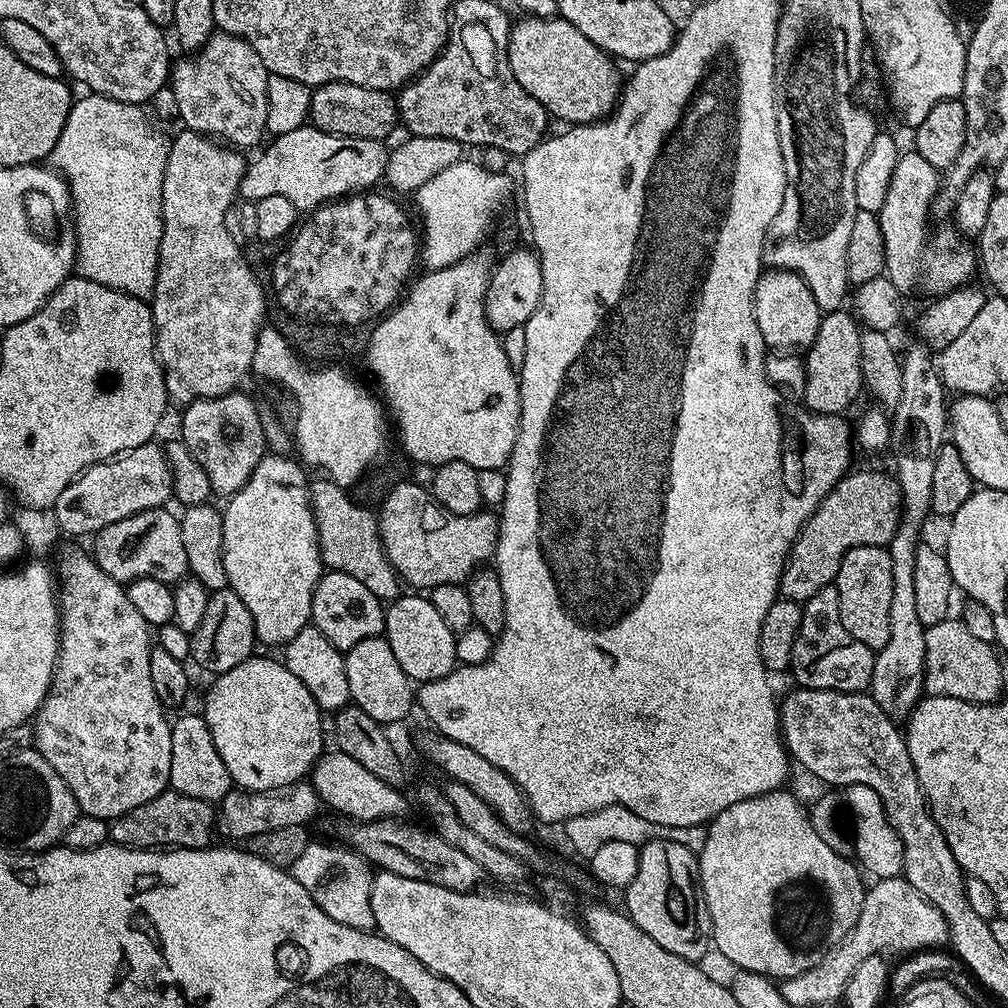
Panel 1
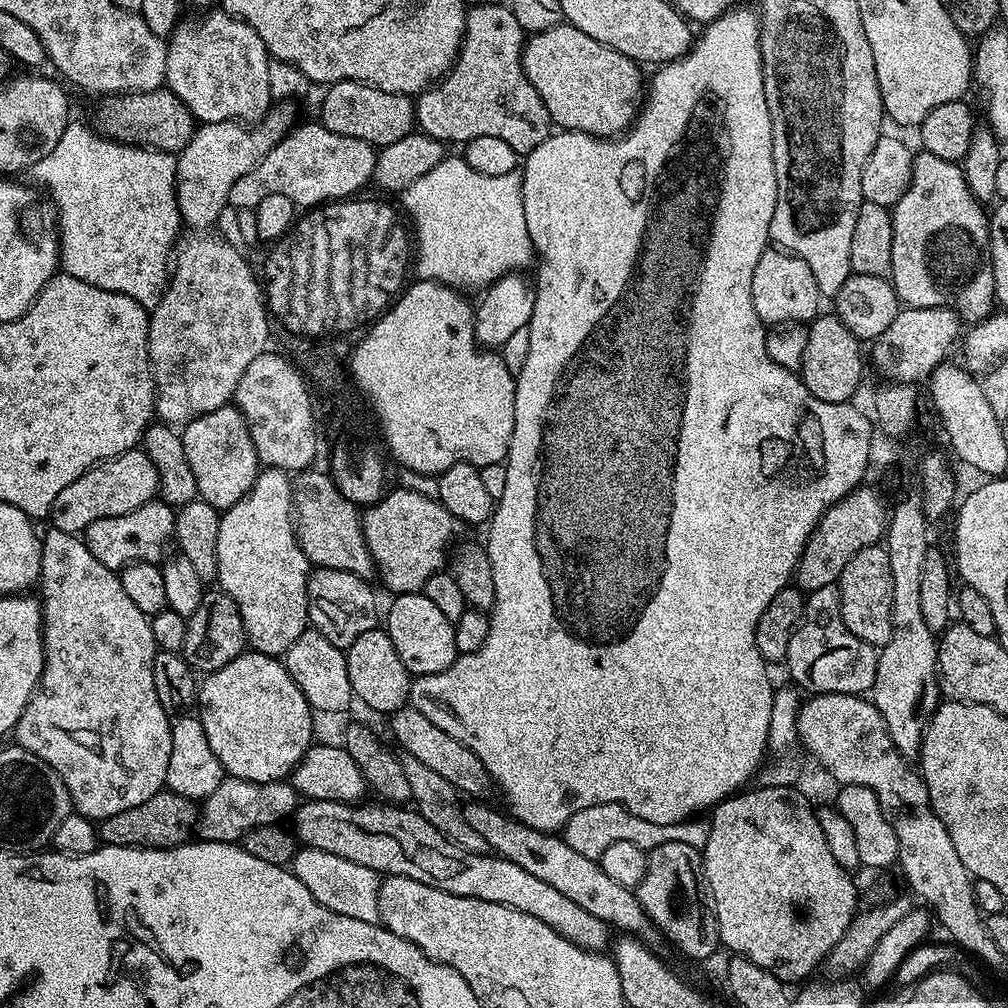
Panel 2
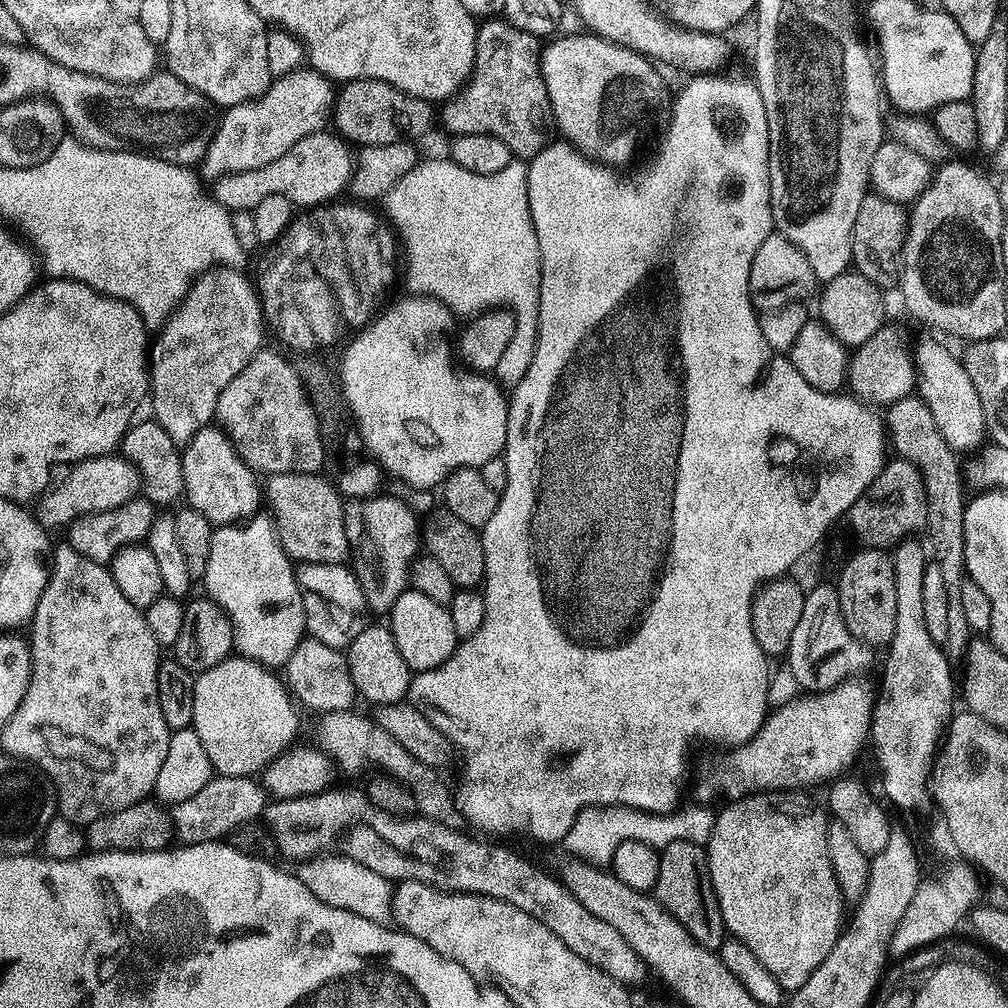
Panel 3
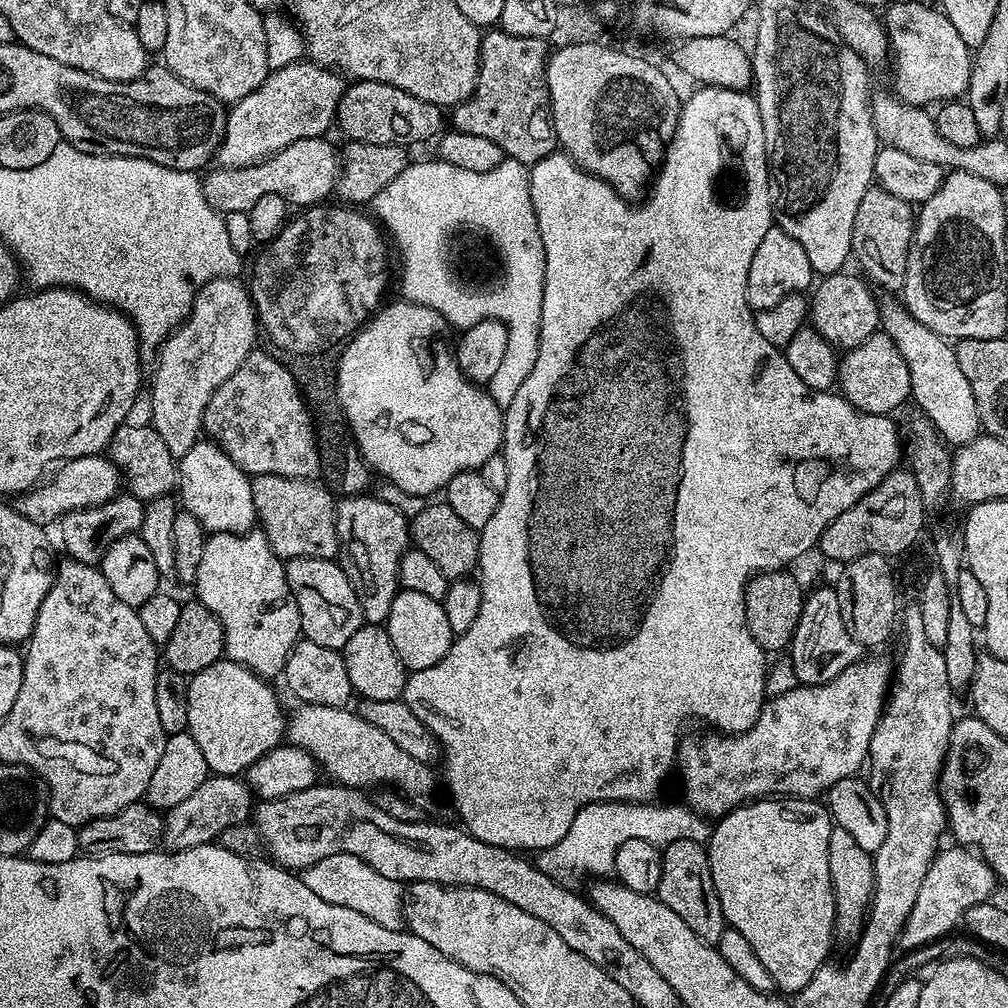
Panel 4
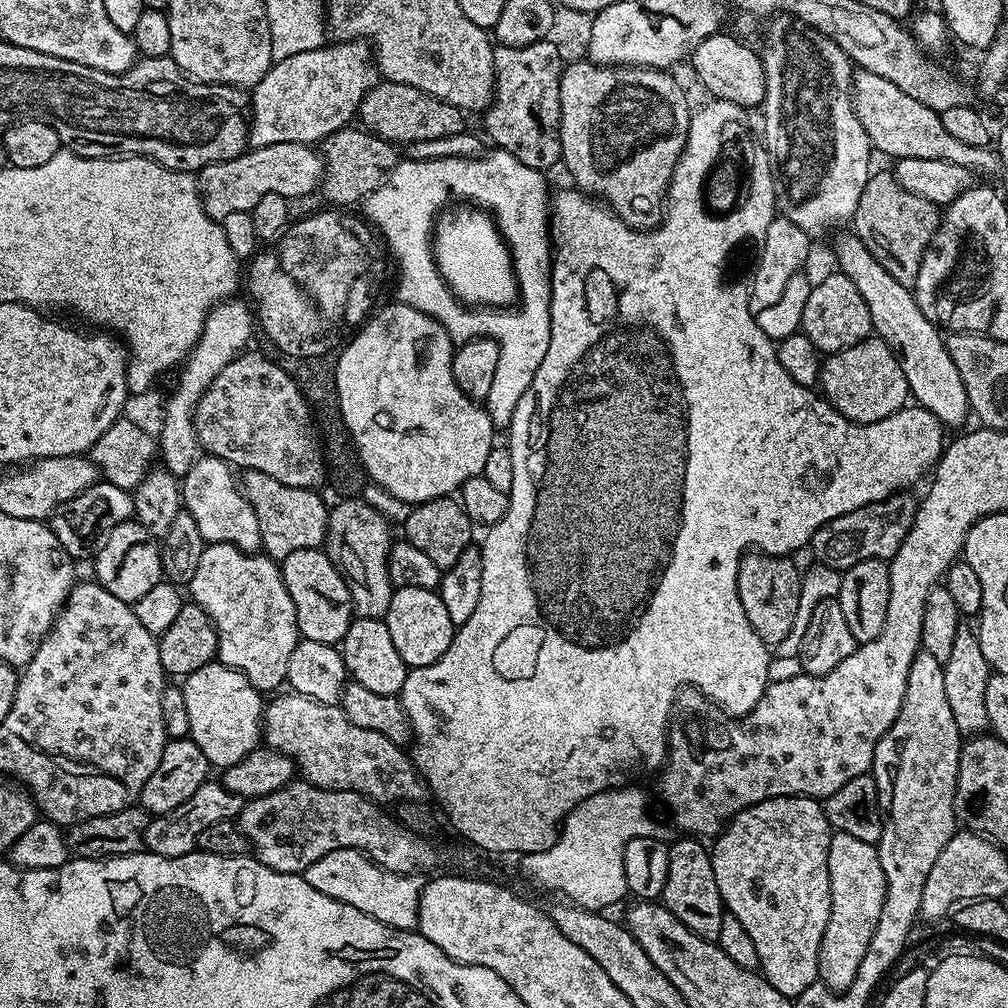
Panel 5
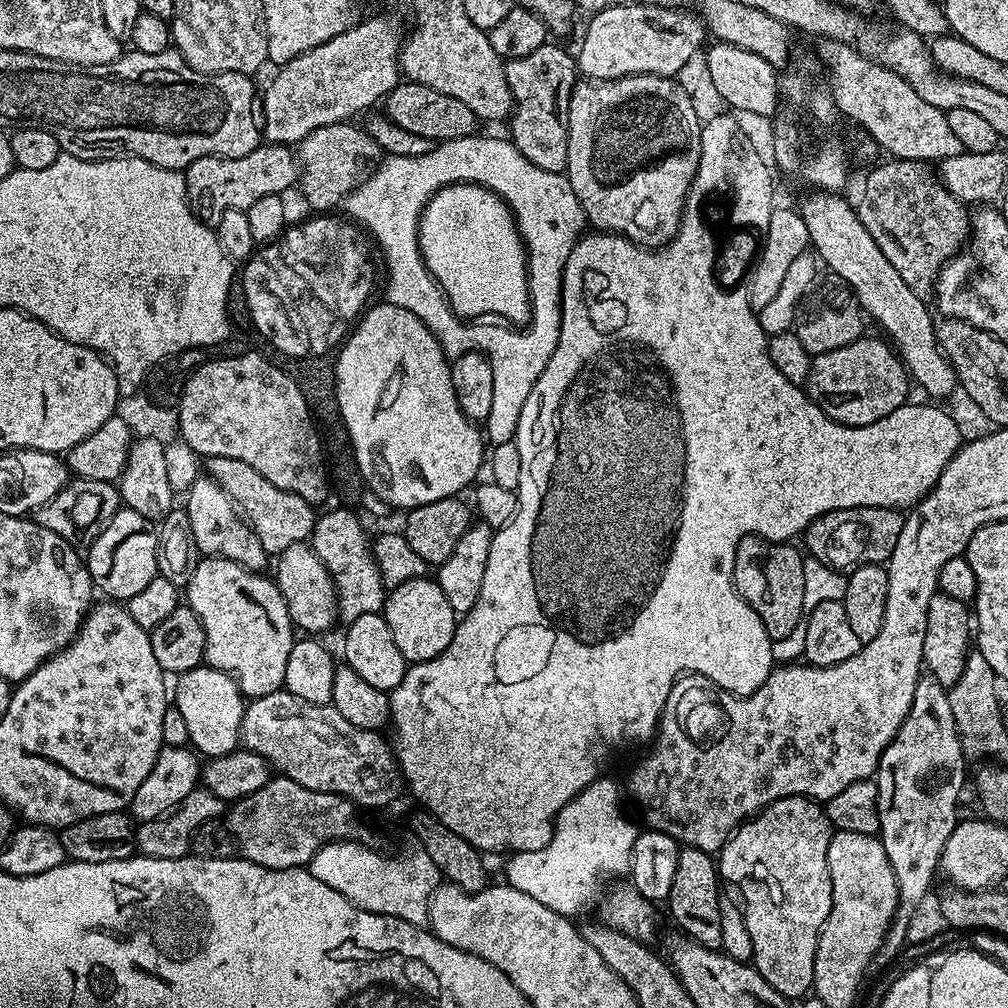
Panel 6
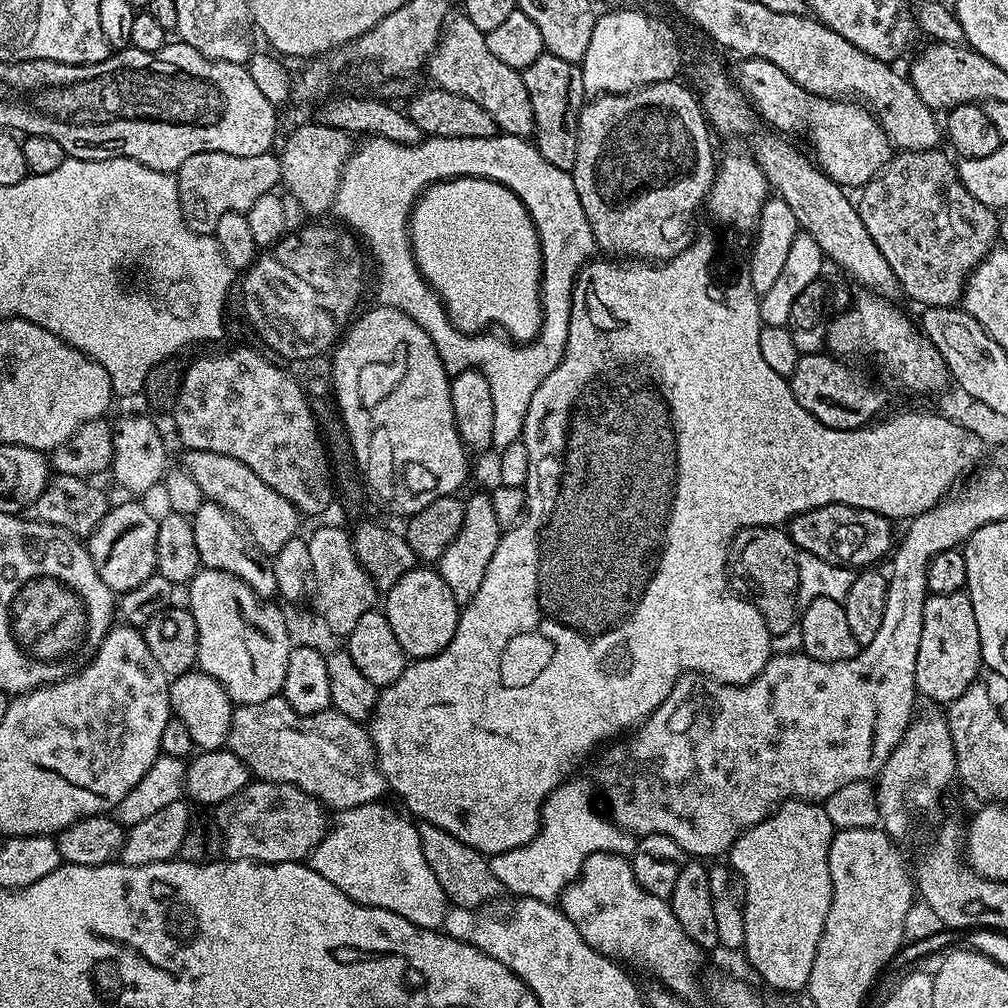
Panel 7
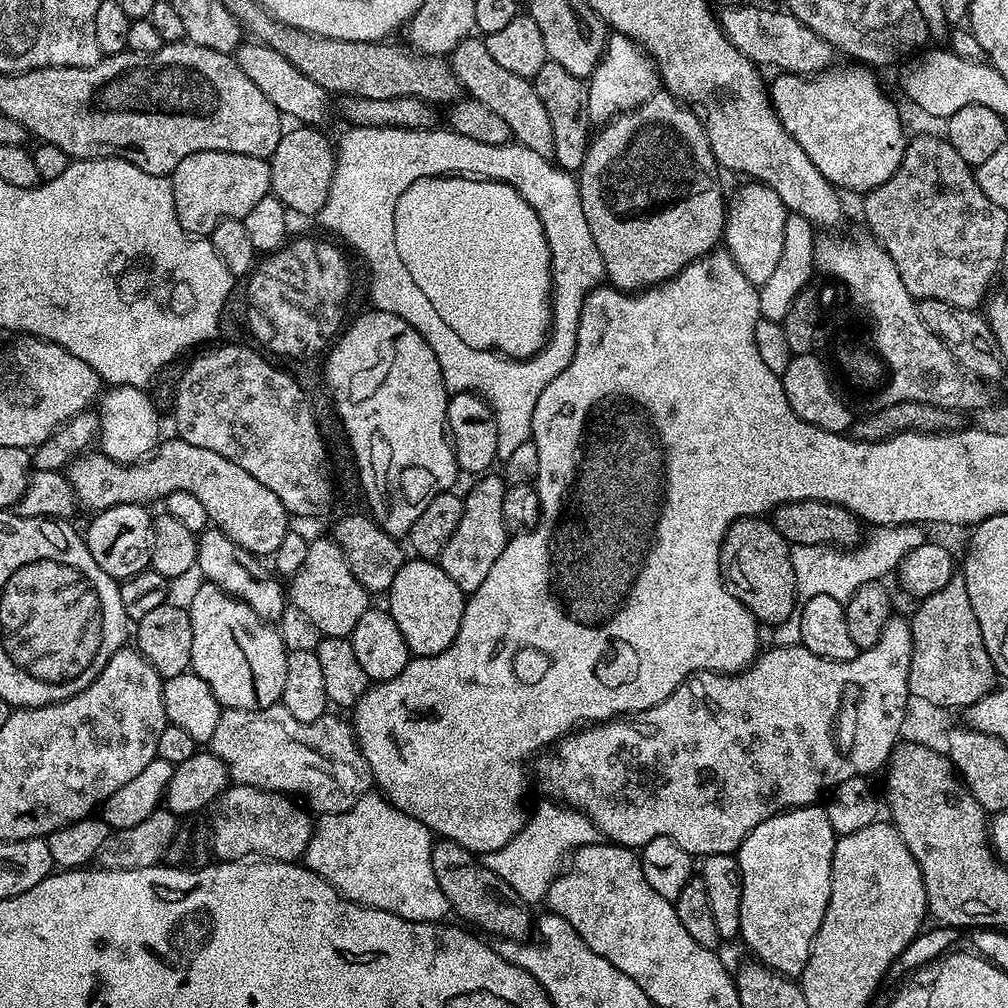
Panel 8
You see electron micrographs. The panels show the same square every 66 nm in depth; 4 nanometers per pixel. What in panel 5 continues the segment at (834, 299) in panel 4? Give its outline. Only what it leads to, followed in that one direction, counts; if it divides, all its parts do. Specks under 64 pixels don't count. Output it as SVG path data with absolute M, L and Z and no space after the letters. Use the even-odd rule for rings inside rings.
M832 270L829 276L813 283L810 298L806 298L806 306L802 309L800 331L814 342L821 354L841 352L873 335L870 309L862 294L858 294L858 286L854 286L844 272Z

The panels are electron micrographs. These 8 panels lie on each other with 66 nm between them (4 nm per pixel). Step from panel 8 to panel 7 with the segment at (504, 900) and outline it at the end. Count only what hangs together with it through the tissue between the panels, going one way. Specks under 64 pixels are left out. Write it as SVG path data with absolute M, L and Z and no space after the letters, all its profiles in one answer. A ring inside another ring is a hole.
M425 820L416 824L418 838L422 842L422 854L426 854L426 862L430 870L438 878L438 886L442 886L445 896L455 907L483 909L496 895L501 895L502 889L494 874L489 857L483 852L474 850L474 846L466 846L454 834L446 834L442 826L434 826Z

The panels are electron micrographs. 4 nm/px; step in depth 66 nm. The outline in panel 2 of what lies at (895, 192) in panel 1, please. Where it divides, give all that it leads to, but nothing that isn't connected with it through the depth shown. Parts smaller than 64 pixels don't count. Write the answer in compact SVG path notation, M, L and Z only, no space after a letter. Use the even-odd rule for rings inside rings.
M923 150L917 151L912 158L912 177L908 183L907 190L898 198L898 202L892 205L892 253L890 262L892 270L890 279L892 285L896 287L896 296L901 305L909 308L950 308L961 321L975 322L984 320L992 315L996 304L996 291L994 290L994 266L992 265L992 255L990 254L990 234L988 233L989 213L984 212L985 205L976 199L975 194L966 186L963 167L957 161L938 158L938 154L930 154Z

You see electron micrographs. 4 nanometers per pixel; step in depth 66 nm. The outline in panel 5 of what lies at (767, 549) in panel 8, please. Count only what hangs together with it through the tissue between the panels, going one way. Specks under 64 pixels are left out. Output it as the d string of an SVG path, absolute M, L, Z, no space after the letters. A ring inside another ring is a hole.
M759 550L749 551L740 559L736 581L742 610L746 610L746 618L750 626L754 626L758 638L769 646L782 642L782 638L790 634L790 626L797 623L802 572L799 567L796 569L794 561L787 556L768 556Z

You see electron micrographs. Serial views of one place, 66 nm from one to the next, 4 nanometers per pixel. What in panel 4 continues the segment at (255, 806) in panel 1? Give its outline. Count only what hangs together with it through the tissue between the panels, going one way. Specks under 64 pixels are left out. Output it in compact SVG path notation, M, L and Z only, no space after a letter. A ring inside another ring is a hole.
M210 774L190 798L167 809L164 822L163 847L170 852L190 850L194 846L219 841L226 826L243 824L253 815L254 797L251 788L240 776L217 776Z

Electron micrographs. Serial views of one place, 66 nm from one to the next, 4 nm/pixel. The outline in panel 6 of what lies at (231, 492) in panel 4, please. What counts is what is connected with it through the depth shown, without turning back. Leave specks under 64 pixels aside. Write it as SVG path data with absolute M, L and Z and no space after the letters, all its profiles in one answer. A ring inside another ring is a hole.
M201 474L190 486L186 493L186 502L182 507L190 518L190 527L194 534L194 542L198 542L201 557L221 556L227 560L238 562L242 567L249 568L251 572L263 573L269 567L270 553L258 542L258 534L254 534L251 523L242 515L236 503L222 490L217 480L207 474Z

